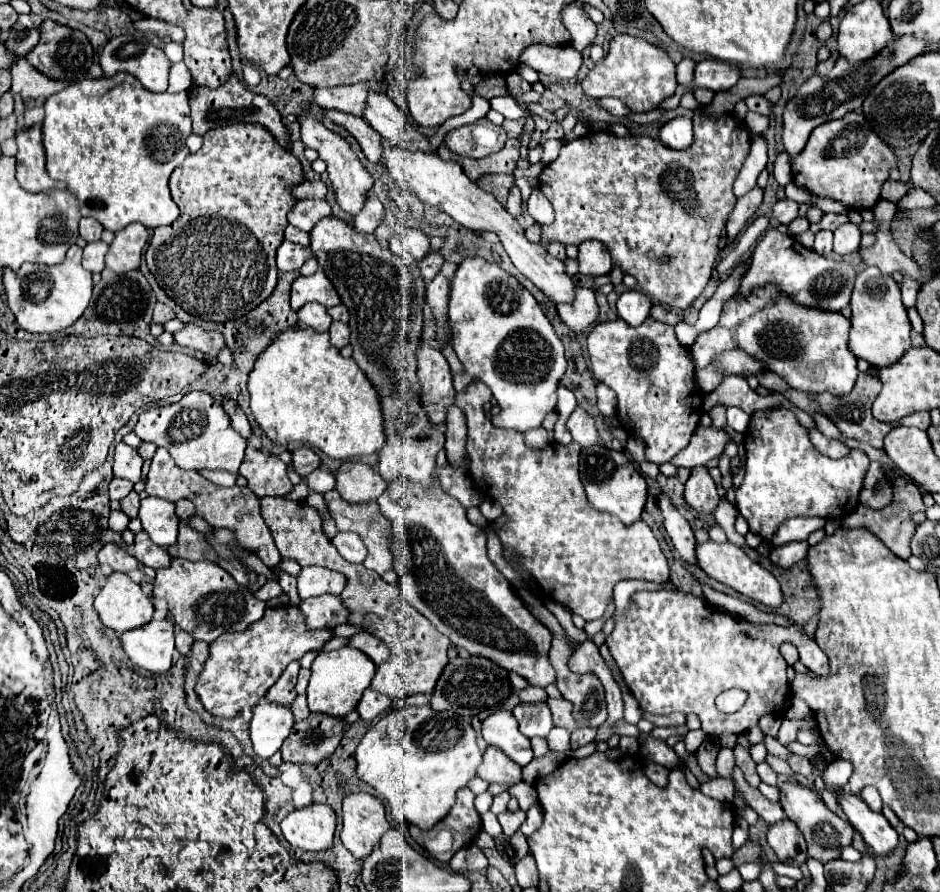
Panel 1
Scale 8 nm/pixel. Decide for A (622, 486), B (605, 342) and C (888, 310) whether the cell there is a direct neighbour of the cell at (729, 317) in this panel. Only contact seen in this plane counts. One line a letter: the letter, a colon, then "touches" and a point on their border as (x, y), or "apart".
A: apart
B: touches (692, 358)
C: touches (848, 340)

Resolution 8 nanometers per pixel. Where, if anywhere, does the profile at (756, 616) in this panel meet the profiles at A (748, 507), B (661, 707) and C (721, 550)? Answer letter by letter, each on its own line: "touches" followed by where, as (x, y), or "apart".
A: apart
B: touches (759, 623)
C: touches (748, 600)

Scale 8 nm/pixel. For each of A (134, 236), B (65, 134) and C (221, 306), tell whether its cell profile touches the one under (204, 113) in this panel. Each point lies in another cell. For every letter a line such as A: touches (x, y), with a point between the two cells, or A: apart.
A: apart
B: touches (190, 115)
C: touches (252, 122)

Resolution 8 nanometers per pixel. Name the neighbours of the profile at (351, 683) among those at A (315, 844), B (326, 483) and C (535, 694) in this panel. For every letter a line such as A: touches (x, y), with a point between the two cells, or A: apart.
A: apart
B: apart
C: apart

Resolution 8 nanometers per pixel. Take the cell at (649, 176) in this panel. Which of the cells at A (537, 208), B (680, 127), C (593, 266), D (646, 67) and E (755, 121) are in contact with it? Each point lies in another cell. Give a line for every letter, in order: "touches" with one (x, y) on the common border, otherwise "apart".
A: touches (550, 203)
B: touches (680, 149)
C: touches (602, 243)
D: apart
E: touches (748, 128)

